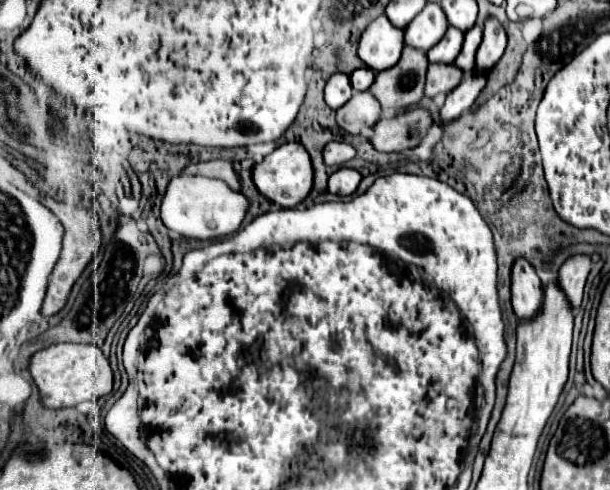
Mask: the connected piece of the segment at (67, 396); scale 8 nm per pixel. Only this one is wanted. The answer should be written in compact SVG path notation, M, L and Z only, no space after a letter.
M58 343L36 351L28 361L28 371L40 391L40 401L48 409L72 407L82 401L98 399L112 391L112 369L102 349L96 345Z

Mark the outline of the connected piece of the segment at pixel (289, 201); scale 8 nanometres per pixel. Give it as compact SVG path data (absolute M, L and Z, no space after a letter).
M286 143L274 149L262 163L256 163L252 169L252 181L256 189L280 207L296 207L312 189L312 163L308 153L300 143Z

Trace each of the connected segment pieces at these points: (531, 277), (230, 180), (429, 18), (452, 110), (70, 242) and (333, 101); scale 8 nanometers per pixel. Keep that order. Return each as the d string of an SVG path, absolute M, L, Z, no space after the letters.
M516 261L512 267L512 307L520 321L530 321L540 315L544 287L534 267L526 261Z
M206 161L206 163L196 163L196 165L188 165L184 169L188 175L202 175L202 177L210 177L210 179L222 179L230 189L238 191L240 181L232 169L230 161Z
M428 3L418 13L418 17L406 27L404 43L414 47L414 49L428 51L444 37L446 29L448 29L448 21L446 21L444 11L440 9L440 5Z
M484 75L464 77L462 83L452 93L448 93L444 107L440 109L440 119L446 123L458 119L464 111L468 111L474 105L482 87L484 87Z
M44 199L44 205L48 209L52 209L52 213L64 225L64 241L62 241L64 249L62 249L60 259L56 261L56 267L54 267L50 279L48 279L48 289L46 289L46 297L44 297L44 303L42 303L42 315L54 315L64 307L74 281L80 277L80 273L84 271L84 267L92 259L92 255L98 253L102 235L100 235L100 221L98 221L98 215L94 211L88 211L88 209L82 209L82 207L76 207L76 205L56 203L54 199Z
M334 73L326 83L326 103L330 109L340 109L346 101L350 101L352 93L350 77L344 73Z

